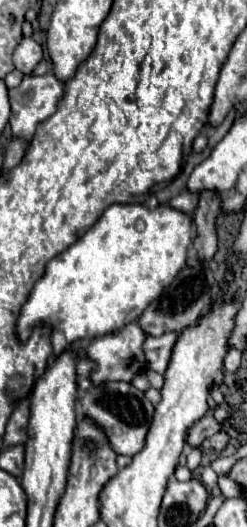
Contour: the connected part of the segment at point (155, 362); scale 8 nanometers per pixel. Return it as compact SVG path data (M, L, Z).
M166 332L162 336L148 336L146 344L144 344L144 352L146 352L146 360L148 360L148 368L164 374L172 356L172 348L178 340L178 332Z

